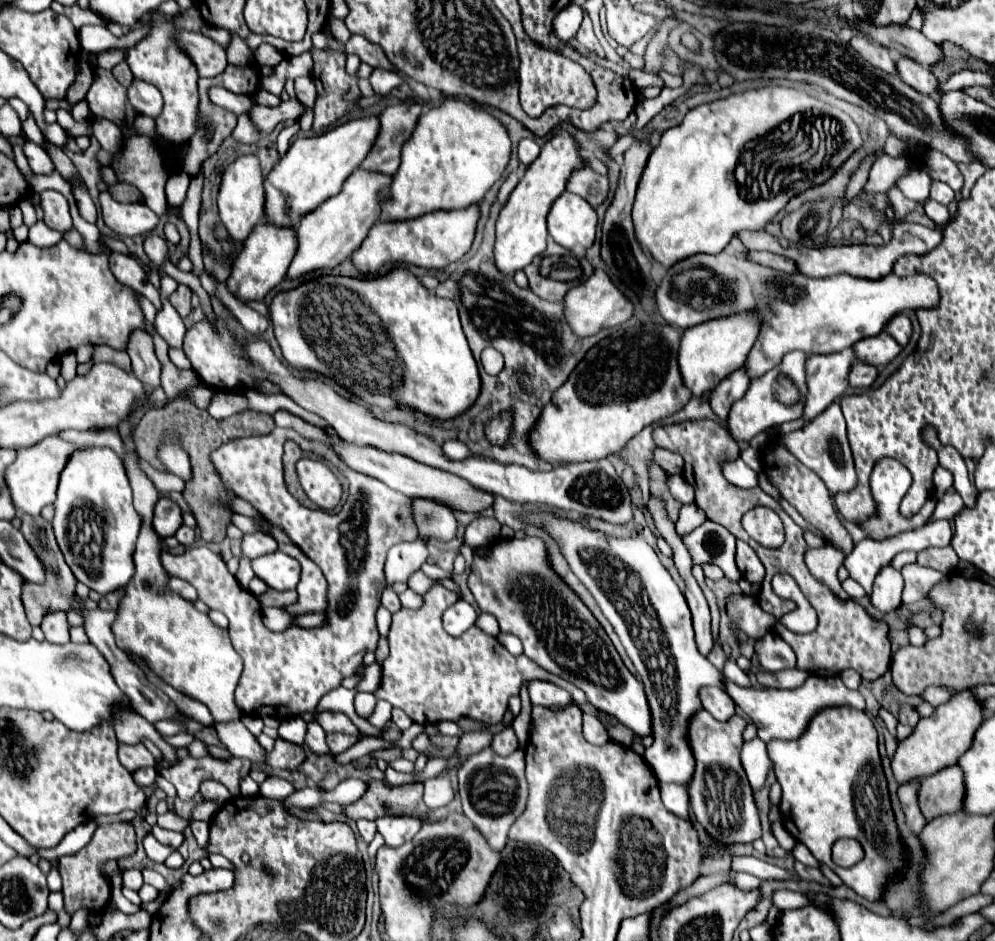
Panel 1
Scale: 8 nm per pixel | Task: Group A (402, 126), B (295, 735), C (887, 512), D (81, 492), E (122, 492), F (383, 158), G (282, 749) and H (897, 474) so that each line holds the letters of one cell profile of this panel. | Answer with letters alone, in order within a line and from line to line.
A F
B
C H
D E
G

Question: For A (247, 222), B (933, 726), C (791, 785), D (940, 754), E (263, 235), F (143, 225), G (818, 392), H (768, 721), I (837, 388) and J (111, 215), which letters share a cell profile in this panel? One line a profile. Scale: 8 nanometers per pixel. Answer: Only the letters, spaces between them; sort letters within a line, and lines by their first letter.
A
B D
C
E
F J
G I
H

